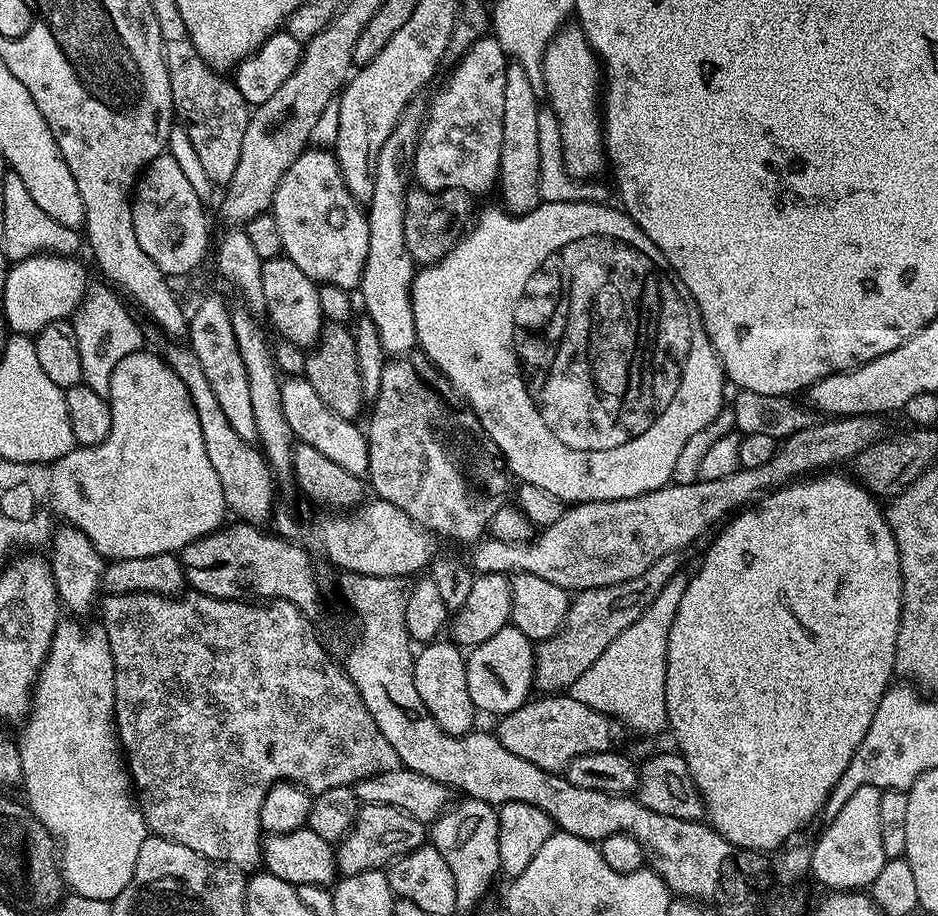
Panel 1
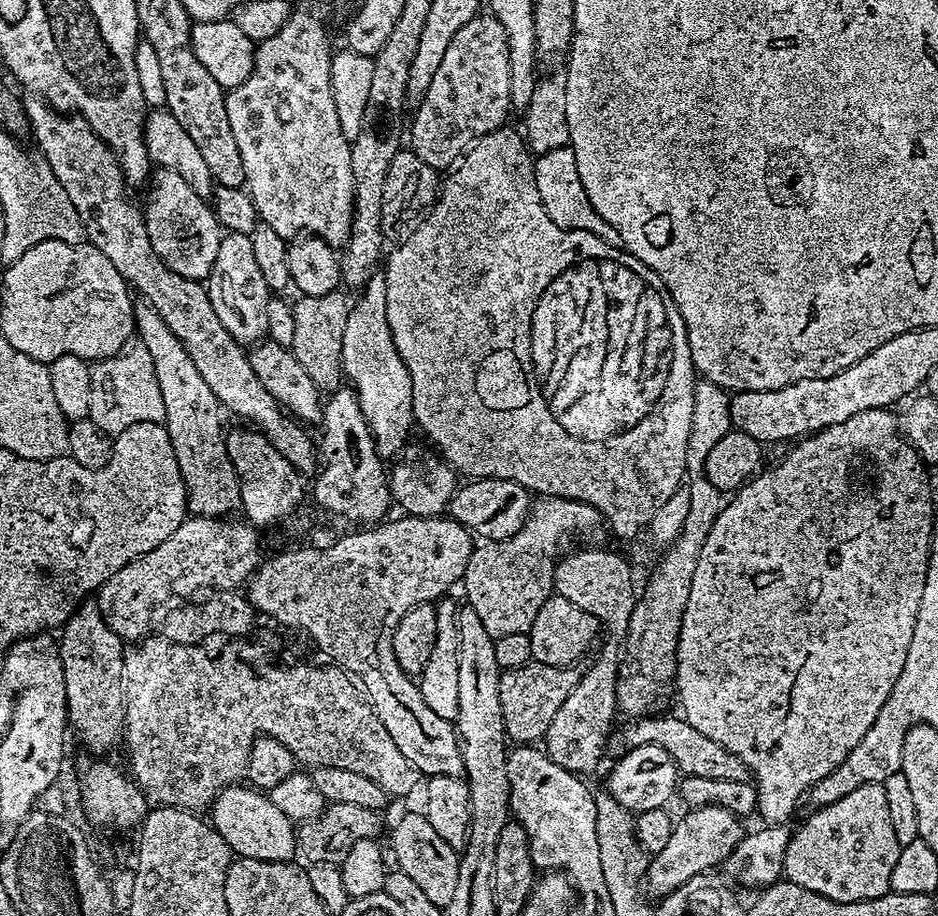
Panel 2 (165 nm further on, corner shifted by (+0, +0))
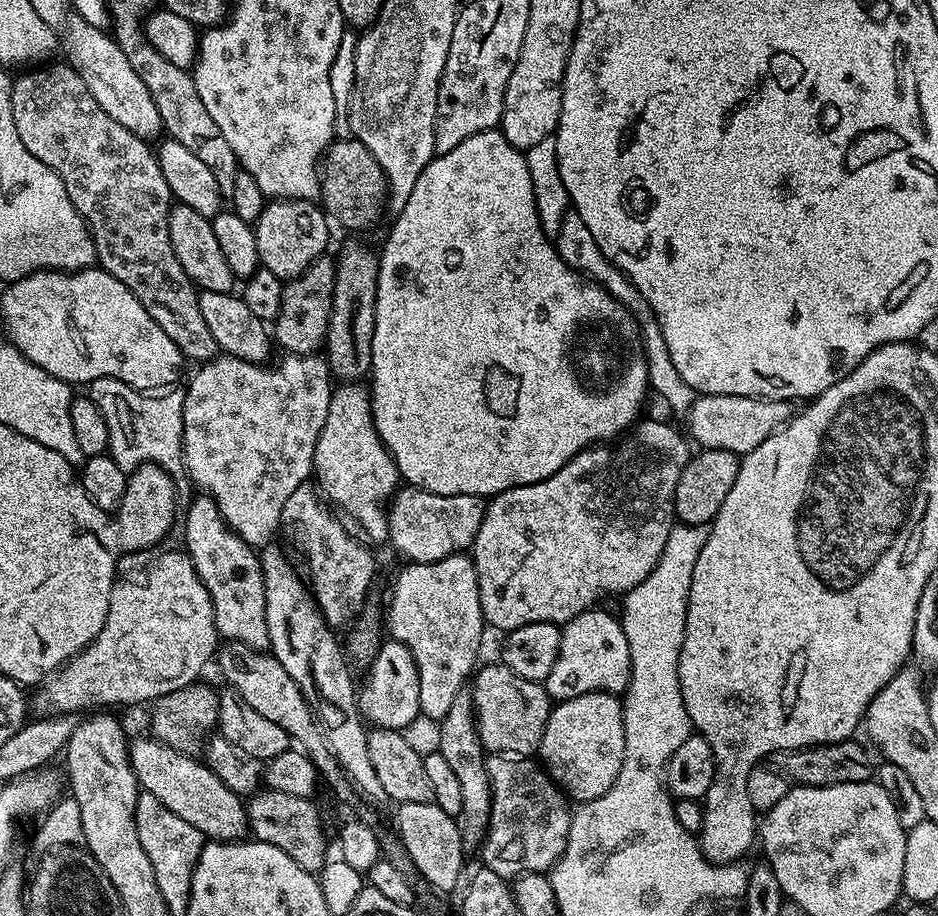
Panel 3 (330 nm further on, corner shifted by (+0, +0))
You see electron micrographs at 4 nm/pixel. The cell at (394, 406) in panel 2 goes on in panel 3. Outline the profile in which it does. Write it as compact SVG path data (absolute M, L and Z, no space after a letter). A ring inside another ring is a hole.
M344 382L333 387L326 422L322 422L322 430L318 434L318 442L314 446L312 470L315 487L333 509L339 510L349 521L351 521L350 519L357 520L361 530L369 536L367 539L373 545L385 543L388 540L386 505L397 491L402 477L396 468L394 458L388 452L388 447L380 441L380 435L372 421L372 398L369 389L363 383Z

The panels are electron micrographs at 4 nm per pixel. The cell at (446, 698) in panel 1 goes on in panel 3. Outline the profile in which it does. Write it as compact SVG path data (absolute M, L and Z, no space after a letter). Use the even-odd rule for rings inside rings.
M468 554L447 556L429 564L409 563L404 567L408 568L402 569L392 580L392 593L388 596L387 635L400 644L405 644L412 652L418 668L421 713L425 717L432 712L440 712L444 716L446 710L450 710L457 693L473 675L477 667L476 655L480 652L480 635L486 632L478 598L476 567L472 565L472 557Z

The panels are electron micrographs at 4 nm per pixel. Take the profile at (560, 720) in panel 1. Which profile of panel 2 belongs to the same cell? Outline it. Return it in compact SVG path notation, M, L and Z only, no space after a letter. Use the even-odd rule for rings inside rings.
M664 716L661 720L644 720L648 718L640 718L637 724L632 724L624 732L625 745L637 748L643 744L657 744L665 748L670 754L670 758L674 758L677 768L680 769L684 776L697 776L698 778L714 778L715 780L725 780L726 782L745 782L746 769L744 763L734 754L730 754L724 746L718 746L718 742L714 742L710 738L706 738L706 734L701 734L699 730L694 730L694 726L690 726L690 722L676 716Z

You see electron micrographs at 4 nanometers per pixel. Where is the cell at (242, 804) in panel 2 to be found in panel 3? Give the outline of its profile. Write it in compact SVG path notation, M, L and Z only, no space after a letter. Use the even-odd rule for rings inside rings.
M145 734L141 740L131 741L128 757L141 789L148 792L166 810L174 810L178 818L190 822L207 838L213 840L235 840L237 842L249 835L248 809L245 801L218 774L209 770L207 764L195 755L179 752L166 746L160 740Z

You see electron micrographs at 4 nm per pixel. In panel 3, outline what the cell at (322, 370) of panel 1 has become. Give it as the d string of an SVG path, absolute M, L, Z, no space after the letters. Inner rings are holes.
M325 254L315 260L301 276L295 276L284 286L282 310L274 322L274 340L288 354L307 356L321 347L328 333L328 319L332 309L336 265L333 257Z

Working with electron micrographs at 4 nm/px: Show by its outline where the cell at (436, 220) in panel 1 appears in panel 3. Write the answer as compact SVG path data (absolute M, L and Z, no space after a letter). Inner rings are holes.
M336 138L324 151L320 162L319 203L325 213L348 228L362 228L372 224L383 212L386 212L388 183L382 166L355 138Z

